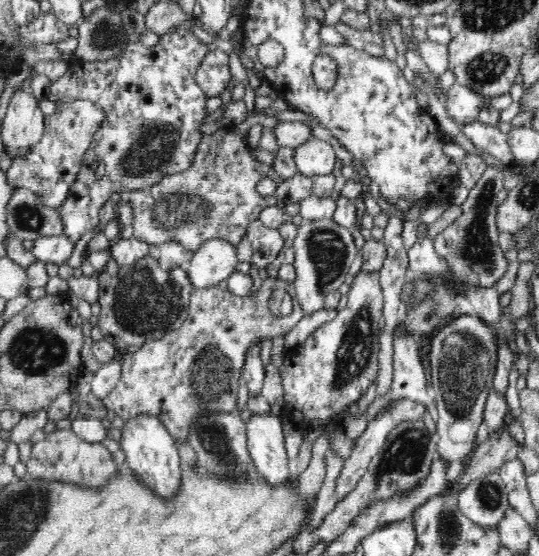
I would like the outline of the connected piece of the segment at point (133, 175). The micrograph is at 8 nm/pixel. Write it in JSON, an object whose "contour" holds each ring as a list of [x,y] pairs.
{"contour":[[[186,27],[160,36],[154,47],[143,46],[141,42],[130,42],[119,58],[104,63],[83,62],[72,55],[68,61],[69,70],[63,74],[58,85],[63,86],[71,98],[98,104],[106,117],[87,152],[83,154],[81,168],[75,182],[71,184],[67,198],[59,206],[64,235],[71,242],[77,242],[83,234],[99,226],[99,210],[113,192],[121,194],[123,191],[141,190],[153,186],[164,176],[186,171],[191,166],[199,144],[205,138],[201,126],[207,118],[205,109],[208,97],[197,84],[196,70],[207,52],[207,45]]]}

